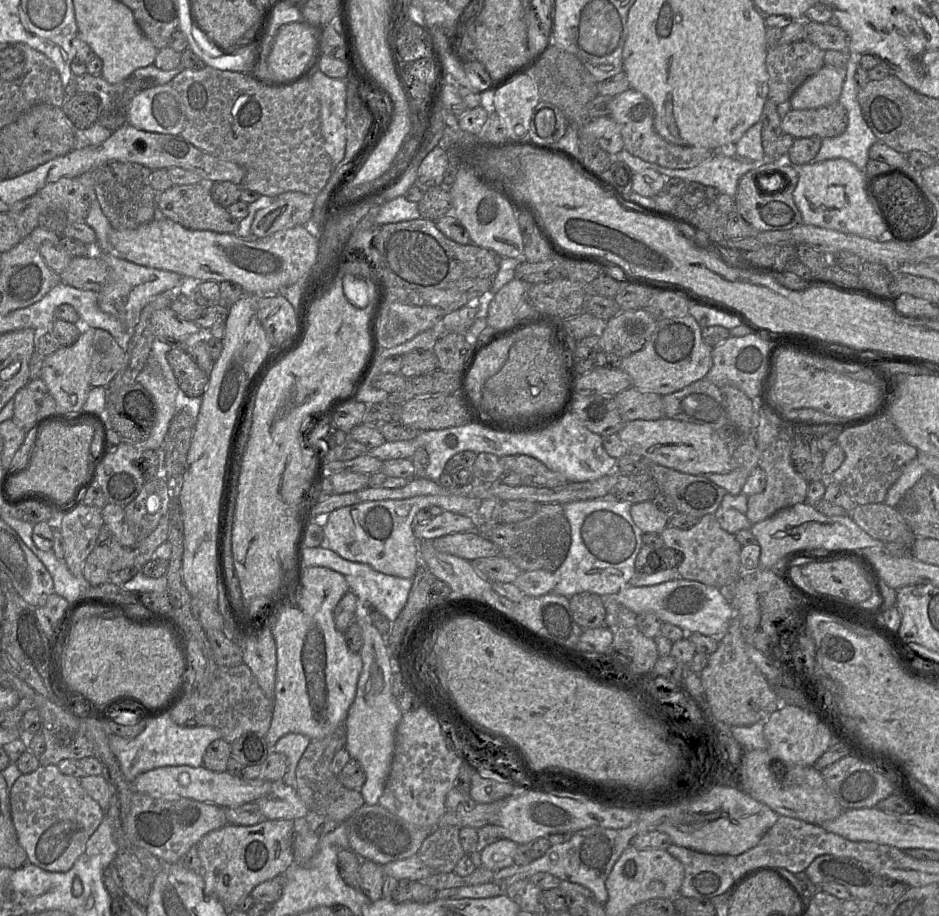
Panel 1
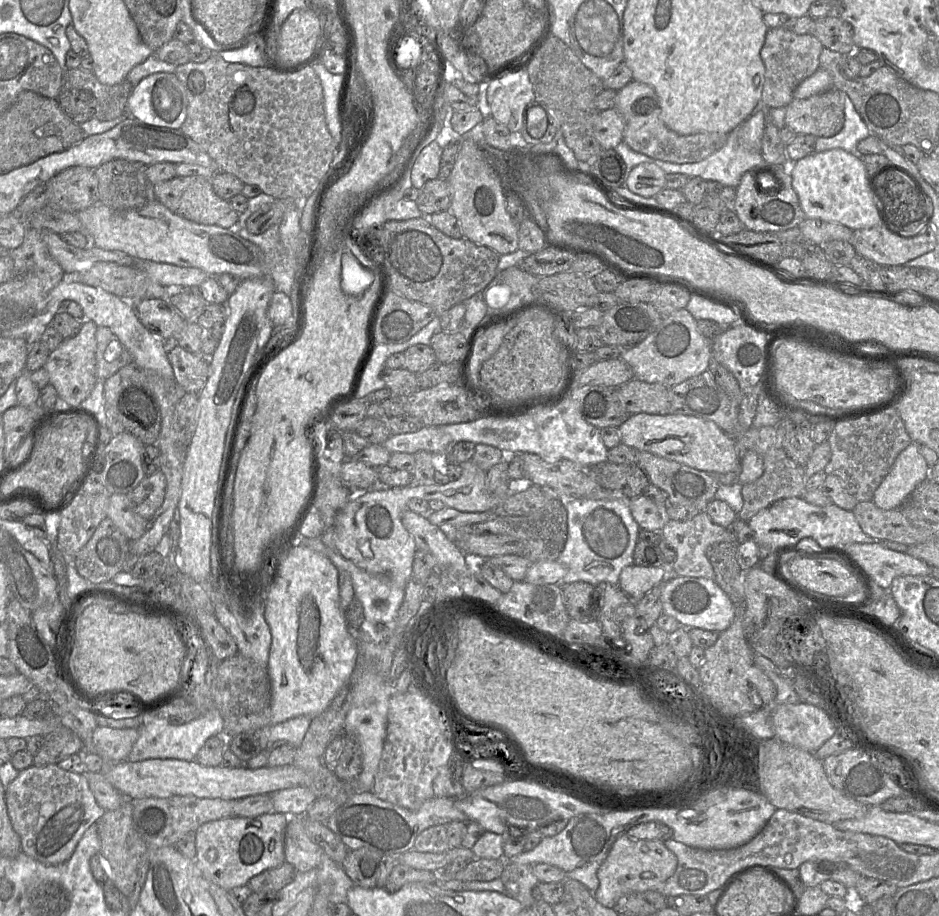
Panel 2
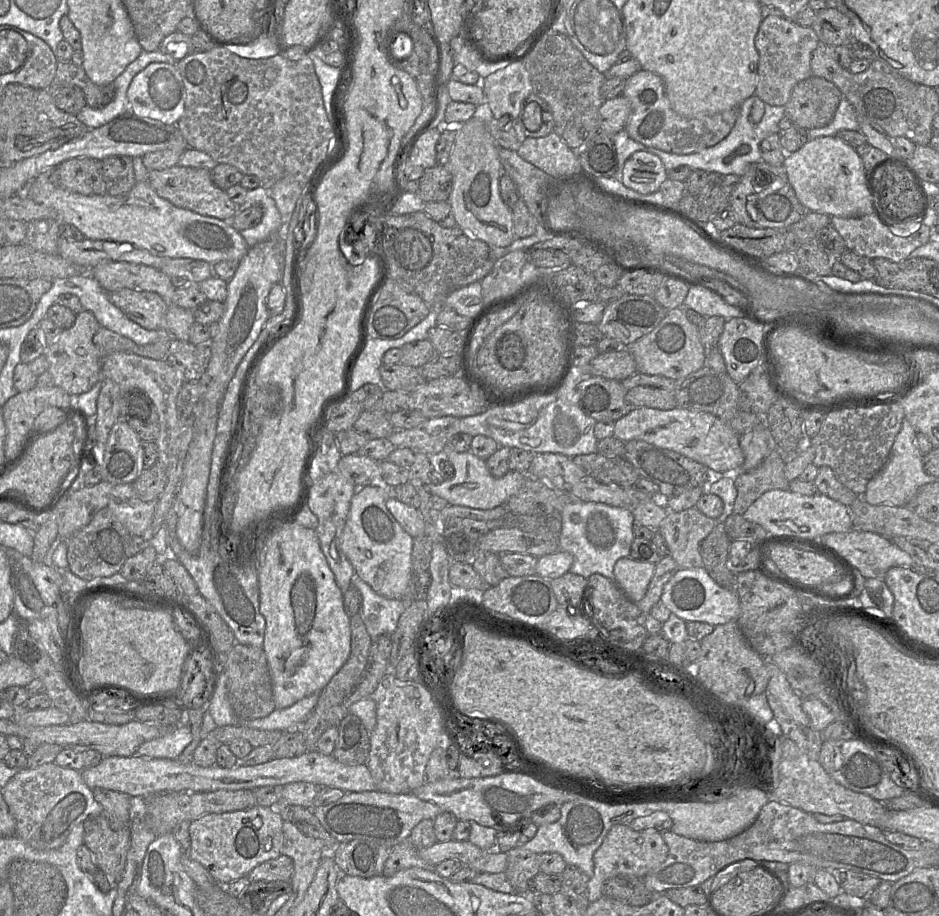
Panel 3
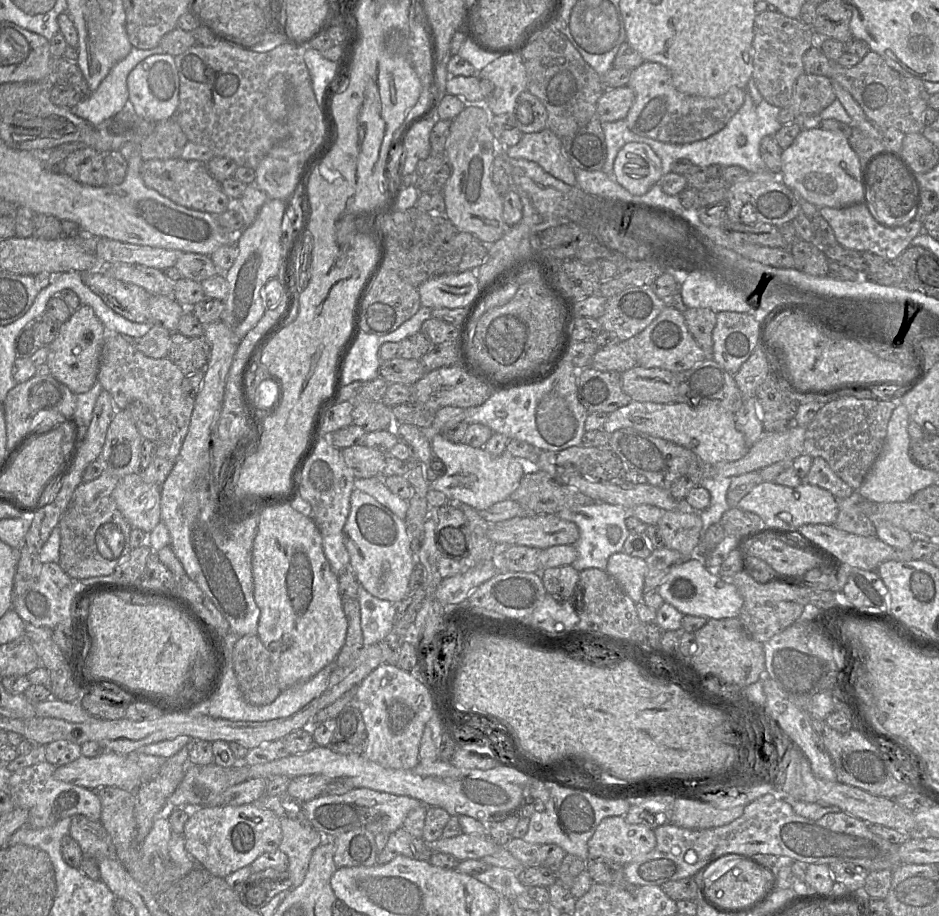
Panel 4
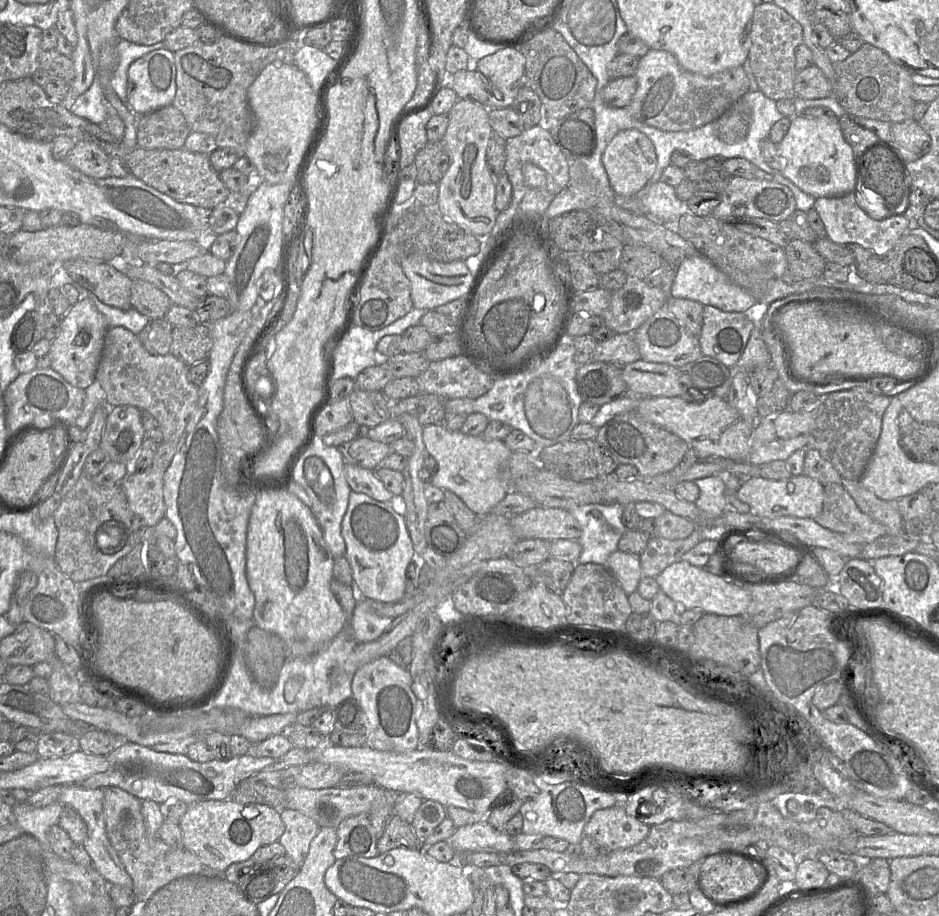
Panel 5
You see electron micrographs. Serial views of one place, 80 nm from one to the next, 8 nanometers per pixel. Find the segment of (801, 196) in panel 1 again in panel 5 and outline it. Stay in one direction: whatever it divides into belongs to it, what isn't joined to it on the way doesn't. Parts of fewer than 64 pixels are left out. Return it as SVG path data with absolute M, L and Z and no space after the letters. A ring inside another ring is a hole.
M797 114L792 117L789 130L777 148L783 160L782 175L803 192L819 198L842 196L855 191L859 167L838 119Z

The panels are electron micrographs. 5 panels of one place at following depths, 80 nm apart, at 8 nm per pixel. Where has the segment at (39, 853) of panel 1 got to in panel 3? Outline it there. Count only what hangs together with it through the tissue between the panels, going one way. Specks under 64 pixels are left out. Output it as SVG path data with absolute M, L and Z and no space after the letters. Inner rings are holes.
M54 762L19 769L1 791L16 822L15 835L37 850L60 848L75 826L89 816L102 814L103 810L92 789L83 781L81 771L61 767Z

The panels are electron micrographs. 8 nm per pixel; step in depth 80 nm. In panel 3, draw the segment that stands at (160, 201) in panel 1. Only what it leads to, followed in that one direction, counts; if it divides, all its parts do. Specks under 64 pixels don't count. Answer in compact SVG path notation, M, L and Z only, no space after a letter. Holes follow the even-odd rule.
M177 164L164 170L151 170L148 177L153 190L177 207L227 222L237 214L237 206L224 190L215 185L210 170L206 168L184 167Z

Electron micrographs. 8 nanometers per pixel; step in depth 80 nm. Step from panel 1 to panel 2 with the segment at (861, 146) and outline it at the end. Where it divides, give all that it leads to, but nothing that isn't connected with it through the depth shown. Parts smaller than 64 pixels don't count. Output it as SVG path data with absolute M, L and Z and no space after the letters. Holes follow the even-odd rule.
M840 91L840 96L844 102L844 126L835 136L817 137L815 152L840 148L856 156L861 156L857 145L861 140L871 135L870 130L856 111L849 96L843 91Z

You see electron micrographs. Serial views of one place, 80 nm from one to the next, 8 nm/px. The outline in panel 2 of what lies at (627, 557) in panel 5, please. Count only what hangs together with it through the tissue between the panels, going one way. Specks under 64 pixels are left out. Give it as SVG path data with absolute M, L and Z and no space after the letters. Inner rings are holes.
M629 565L620 573L617 586L632 600L639 600L664 578L664 567Z

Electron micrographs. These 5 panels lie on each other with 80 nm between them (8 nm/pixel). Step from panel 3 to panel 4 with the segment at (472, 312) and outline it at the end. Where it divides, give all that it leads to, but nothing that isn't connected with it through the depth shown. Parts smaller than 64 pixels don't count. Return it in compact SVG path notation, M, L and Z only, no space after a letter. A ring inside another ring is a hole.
M471 270L433 277L418 287L421 305L434 308L466 308L470 311L481 297L481 288Z

